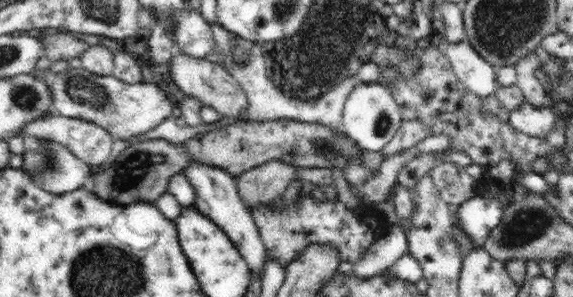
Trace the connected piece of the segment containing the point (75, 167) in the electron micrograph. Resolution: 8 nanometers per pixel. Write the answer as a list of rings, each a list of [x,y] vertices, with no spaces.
[[[40,138],[38,147],[42,146],[46,154],[54,157],[52,165],[56,167],[40,175],[36,175],[35,172],[32,181],[53,195],[62,195],[84,188],[84,183],[91,175],[90,167],[83,165],[81,160],[60,143]]]

